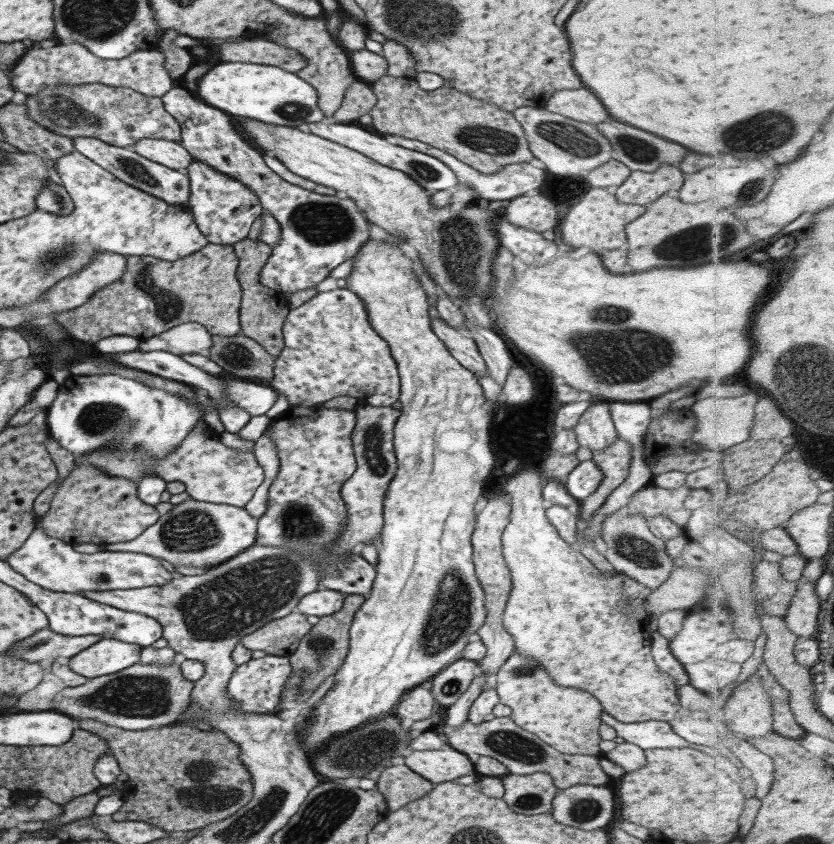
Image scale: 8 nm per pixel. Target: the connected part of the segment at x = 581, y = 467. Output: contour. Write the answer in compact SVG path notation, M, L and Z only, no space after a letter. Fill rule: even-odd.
M593 459L579 461L578 466L568 475L565 487L574 498L581 501L597 491L604 480L603 476L604 473Z

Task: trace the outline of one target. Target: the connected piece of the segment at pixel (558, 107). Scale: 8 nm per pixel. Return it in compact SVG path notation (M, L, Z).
M585 86L578 90L554 92L544 109L588 124L600 124L610 118L598 97Z

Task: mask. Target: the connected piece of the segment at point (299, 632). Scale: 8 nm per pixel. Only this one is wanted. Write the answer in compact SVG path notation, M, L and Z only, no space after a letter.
M295 610L288 616L268 622L258 631L244 636L240 643L251 651L264 650L268 655L289 657L297 649L301 638L312 629L313 625L306 617Z

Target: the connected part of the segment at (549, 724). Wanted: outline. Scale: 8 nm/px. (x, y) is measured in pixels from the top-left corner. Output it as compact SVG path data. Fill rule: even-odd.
M516 651L504 661L504 664L498 669L494 676L494 688L499 697L499 703L511 708L509 716L520 728L535 734L541 741L553 746L562 754L583 754L593 757L602 755L600 751L601 736L600 729L603 713L603 706L588 692L578 688L556 686L549 672L539 665L538 661L525 657Z

